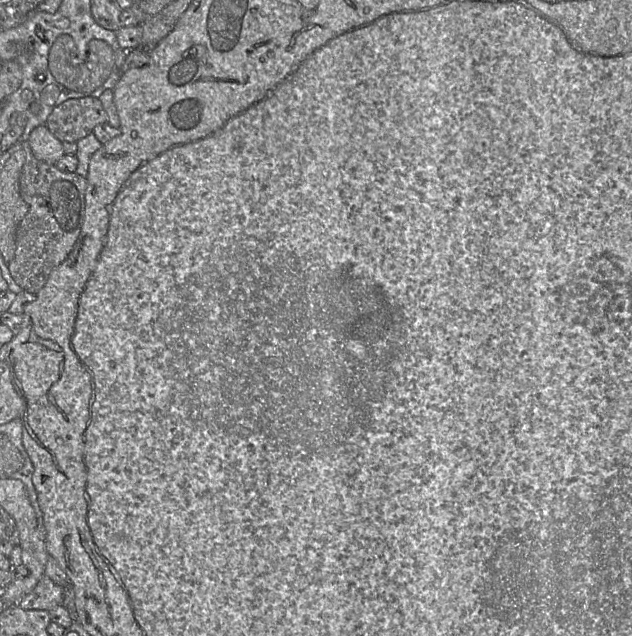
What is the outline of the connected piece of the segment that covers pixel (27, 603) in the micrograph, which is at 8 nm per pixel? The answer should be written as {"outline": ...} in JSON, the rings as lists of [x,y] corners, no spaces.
{"outline":[[[43,575],[31,593],[26,595],[19,606],[24,610],[46,610],[62,605],[64,588]]]}

